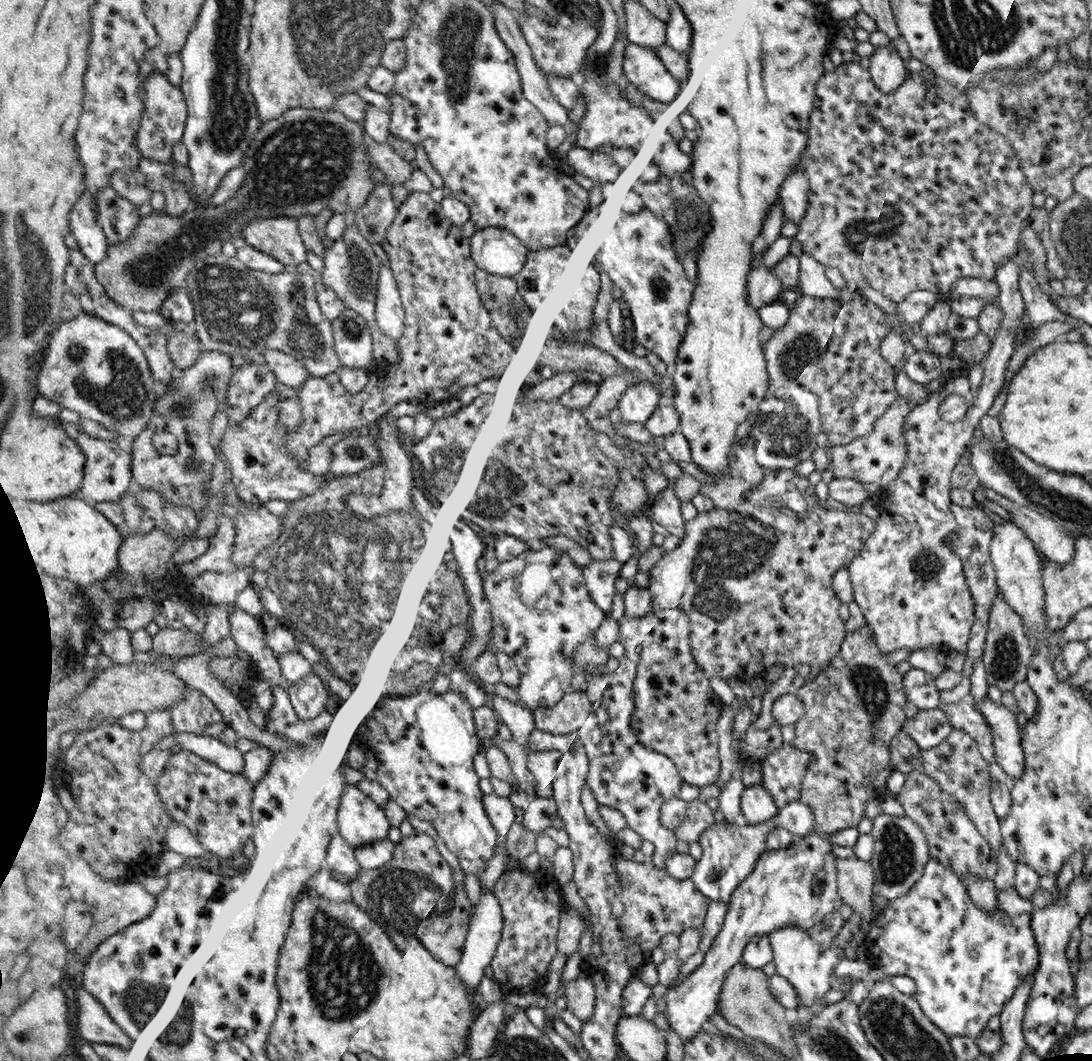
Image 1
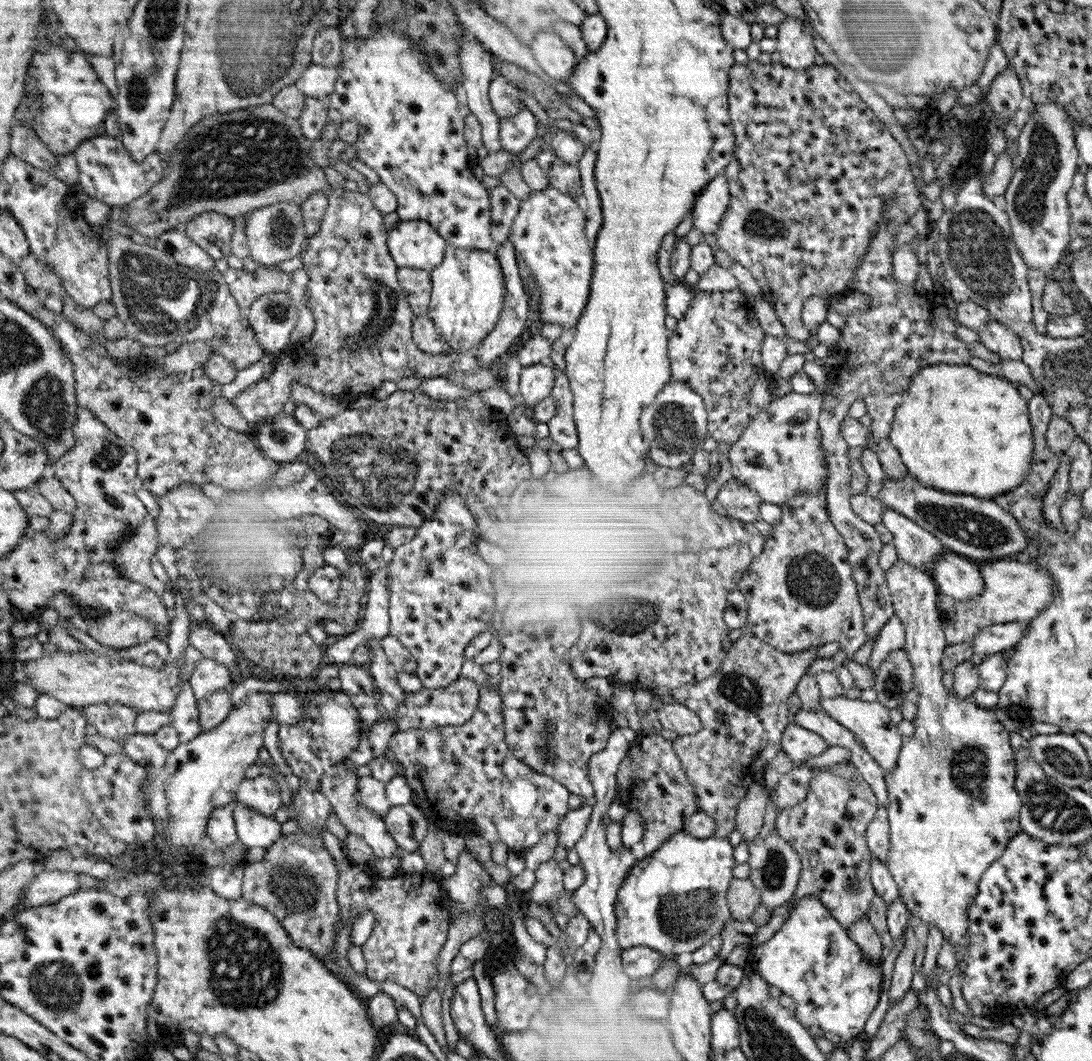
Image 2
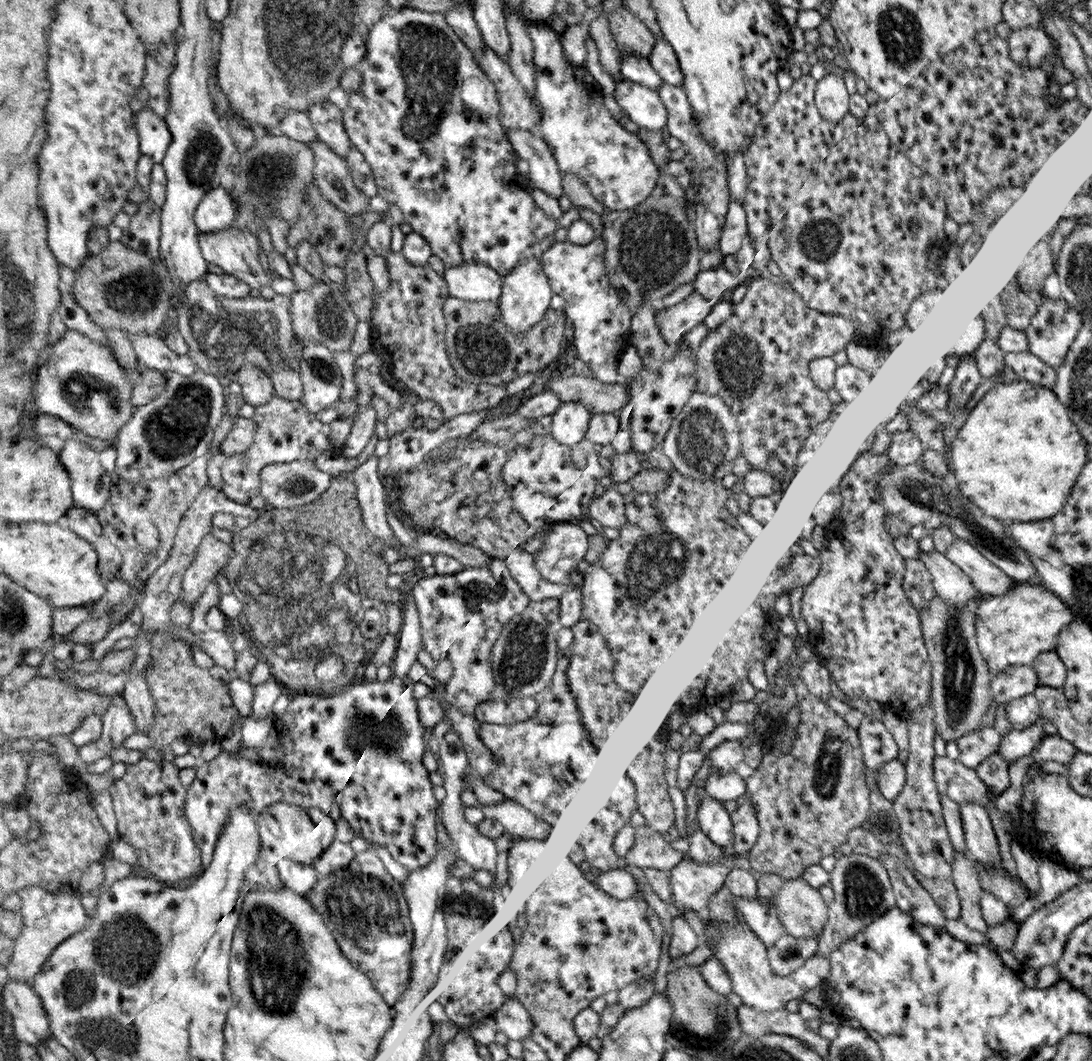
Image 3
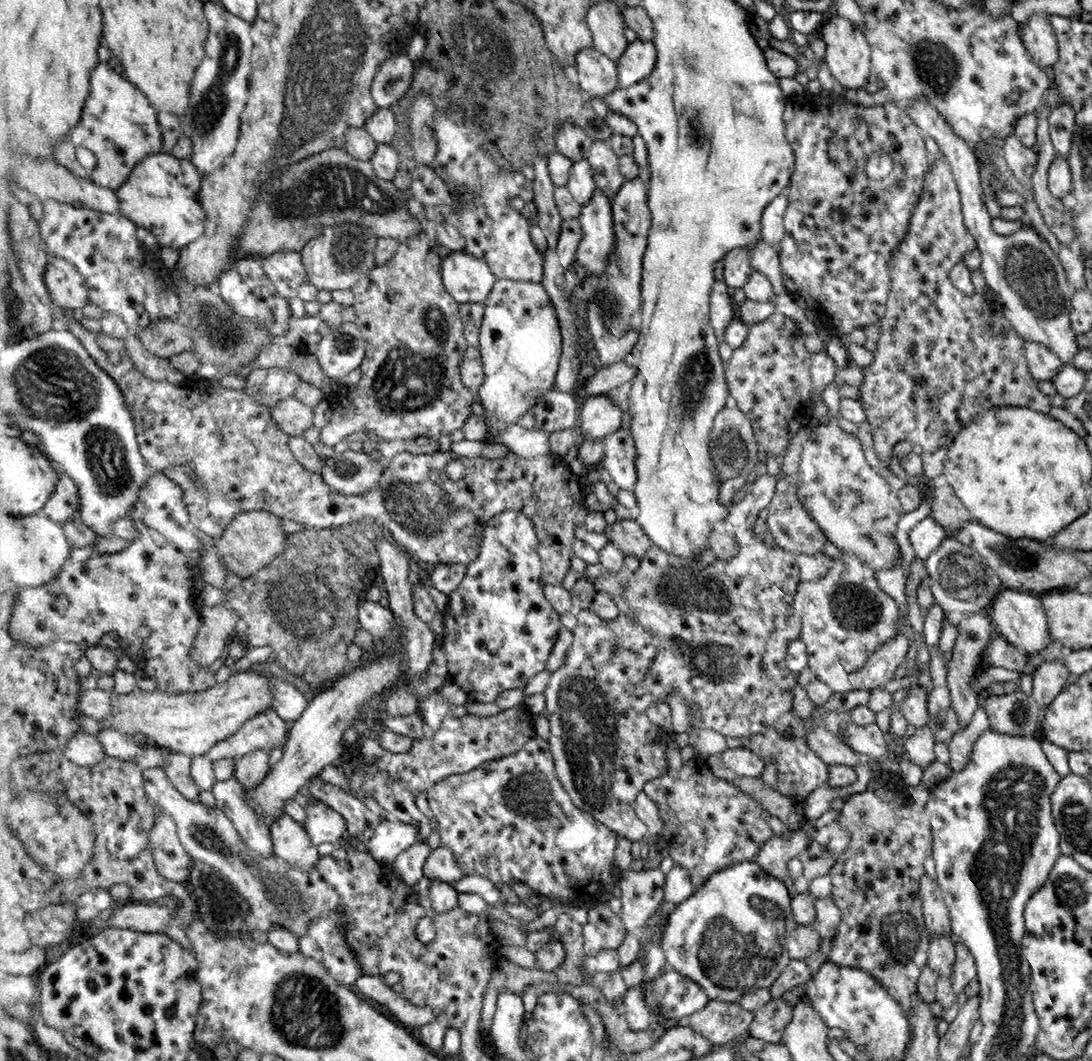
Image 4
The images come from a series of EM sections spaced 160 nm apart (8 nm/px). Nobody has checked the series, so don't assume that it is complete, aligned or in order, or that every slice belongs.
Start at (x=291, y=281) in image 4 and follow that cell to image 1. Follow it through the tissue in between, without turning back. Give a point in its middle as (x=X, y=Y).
(x=282, y=239)

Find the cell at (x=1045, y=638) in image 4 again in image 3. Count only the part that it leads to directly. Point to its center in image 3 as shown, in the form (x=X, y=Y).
(x=990, y=579)

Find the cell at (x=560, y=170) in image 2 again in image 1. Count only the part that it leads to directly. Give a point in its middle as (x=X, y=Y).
(x=679, y=203)

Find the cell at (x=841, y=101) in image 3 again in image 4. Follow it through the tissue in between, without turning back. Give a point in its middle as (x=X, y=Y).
(x=849, y=55)

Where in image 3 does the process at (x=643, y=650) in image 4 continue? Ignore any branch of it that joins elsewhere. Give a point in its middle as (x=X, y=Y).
(x=607, y=710)

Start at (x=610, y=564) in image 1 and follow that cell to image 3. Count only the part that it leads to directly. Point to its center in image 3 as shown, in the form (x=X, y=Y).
(x=521, y=565)

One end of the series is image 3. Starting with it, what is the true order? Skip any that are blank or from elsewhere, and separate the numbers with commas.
3, 1, 2, 4

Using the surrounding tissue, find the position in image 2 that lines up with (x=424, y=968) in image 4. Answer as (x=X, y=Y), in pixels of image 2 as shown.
(x=372, y=930)

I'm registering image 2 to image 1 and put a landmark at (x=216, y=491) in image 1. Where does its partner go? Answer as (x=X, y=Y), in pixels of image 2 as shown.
(x=133, y=481)

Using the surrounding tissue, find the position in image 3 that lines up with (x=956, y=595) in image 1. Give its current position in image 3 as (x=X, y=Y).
(x=902, y=639)

